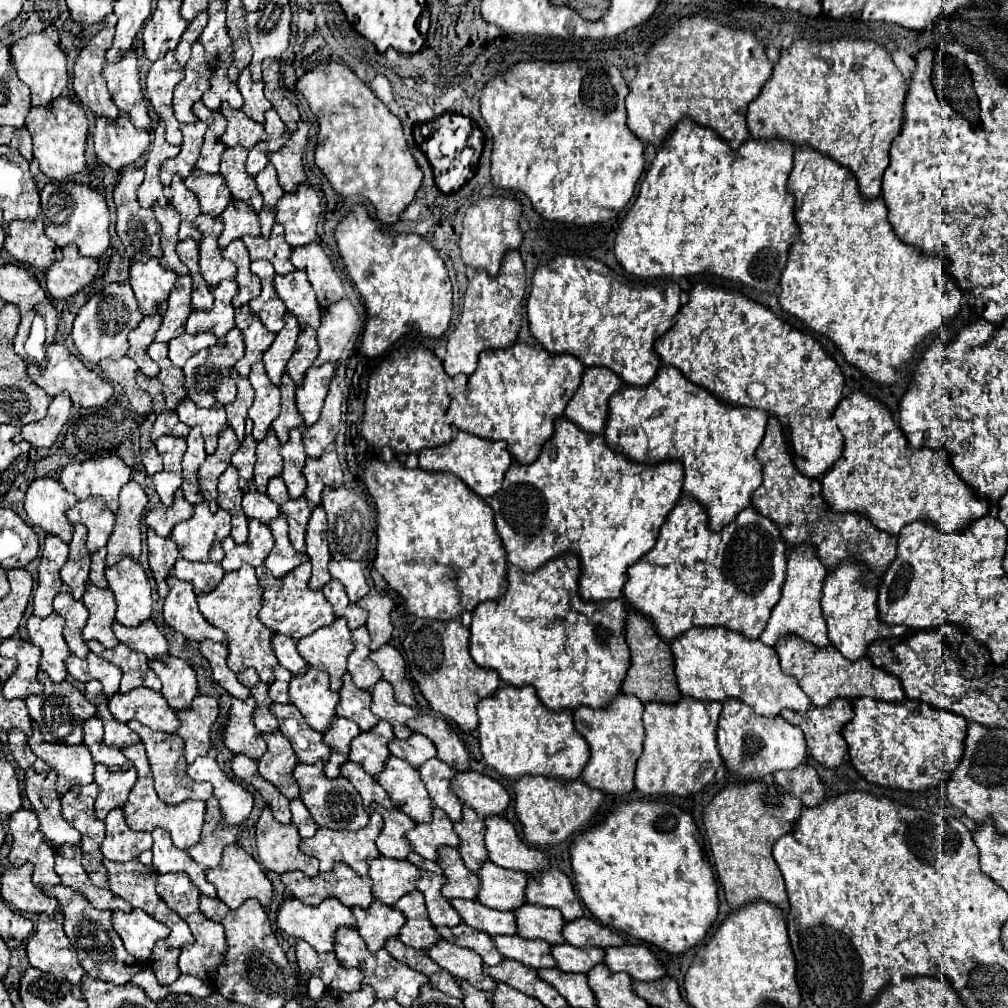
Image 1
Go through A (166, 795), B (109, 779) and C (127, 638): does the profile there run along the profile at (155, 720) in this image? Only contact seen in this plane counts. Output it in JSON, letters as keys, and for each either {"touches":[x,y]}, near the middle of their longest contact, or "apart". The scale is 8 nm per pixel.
{"A":{"touches":[149,727]},"B":"apart","C":"apart"}

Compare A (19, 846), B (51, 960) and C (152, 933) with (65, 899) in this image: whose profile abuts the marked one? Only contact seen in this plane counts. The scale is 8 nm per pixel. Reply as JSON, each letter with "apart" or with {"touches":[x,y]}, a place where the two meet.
{"A":{"touches":[50,884]},"B":{"touches":[71,943]},"C":{"touches":[122,942]}}

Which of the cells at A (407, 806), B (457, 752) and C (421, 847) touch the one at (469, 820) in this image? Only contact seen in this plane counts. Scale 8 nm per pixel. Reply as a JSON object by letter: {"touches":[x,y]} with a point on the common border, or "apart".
{"A":"apart","B":"apart","C":{"touches":[455,834]}}

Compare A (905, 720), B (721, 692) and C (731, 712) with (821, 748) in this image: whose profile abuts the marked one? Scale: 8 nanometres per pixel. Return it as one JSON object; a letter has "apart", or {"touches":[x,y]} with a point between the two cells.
{"A":{"touches":[843,729]},"B":{"touches":[794,710]},"C":{"touches":[800,731]}}

